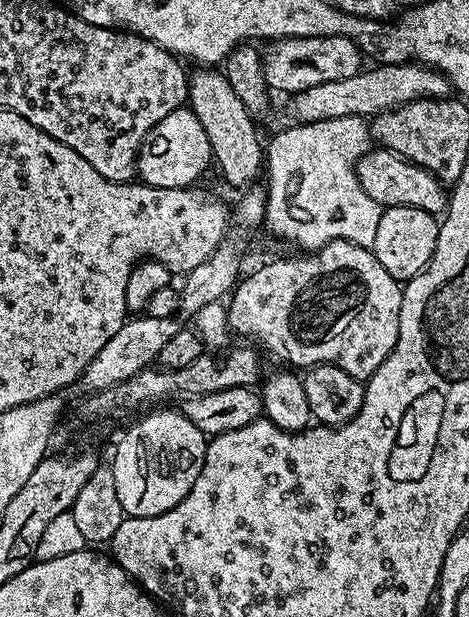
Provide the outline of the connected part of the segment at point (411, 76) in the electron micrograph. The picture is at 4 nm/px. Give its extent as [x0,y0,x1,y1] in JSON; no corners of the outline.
[289,64,451,124]

